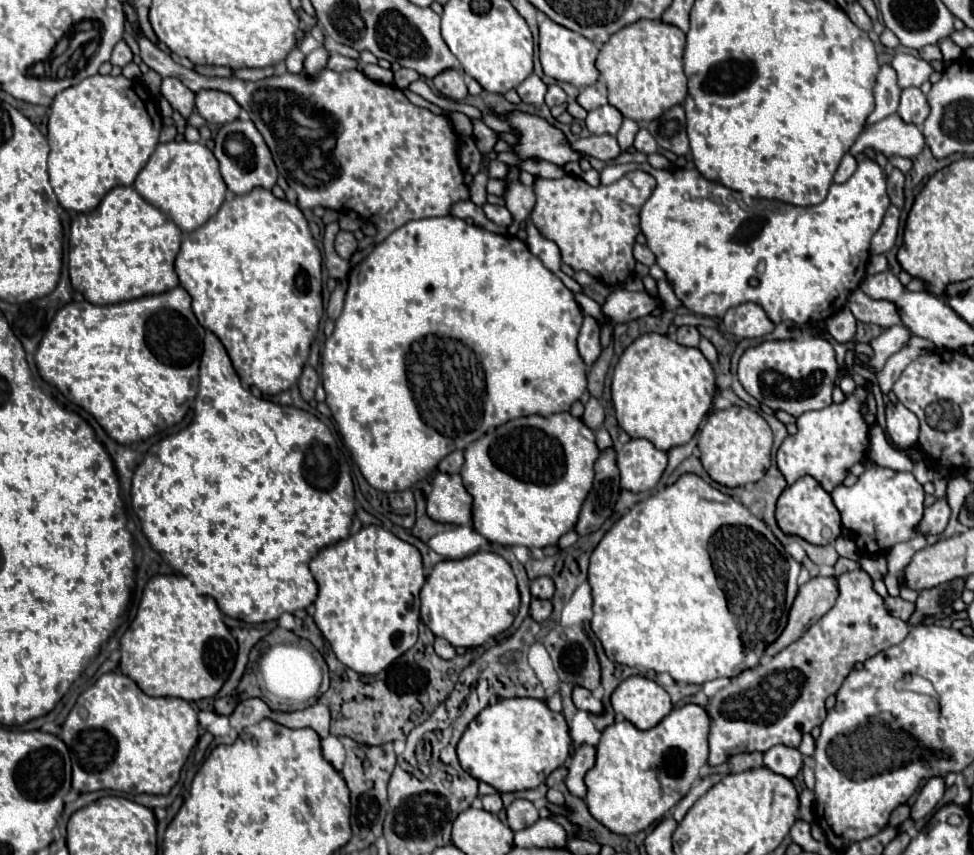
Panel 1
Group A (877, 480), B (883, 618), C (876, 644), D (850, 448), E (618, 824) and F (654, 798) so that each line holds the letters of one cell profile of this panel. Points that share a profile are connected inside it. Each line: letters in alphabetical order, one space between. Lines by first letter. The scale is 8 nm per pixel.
A
B C
D
E F

